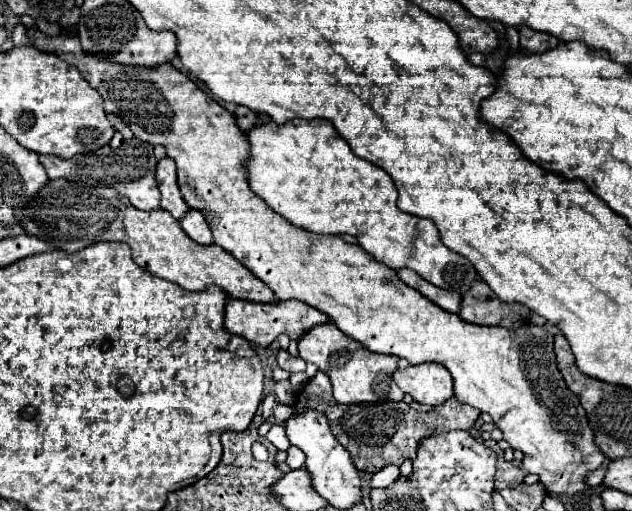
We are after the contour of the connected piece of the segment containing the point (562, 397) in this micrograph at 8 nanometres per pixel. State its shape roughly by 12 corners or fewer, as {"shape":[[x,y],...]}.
{"shape":[[29,37],[165,145],[213,243],[369,351],[445,365],[549,495],[607,459],[553,335],[469,325],[253,193],[235,117],[173,69]]}

